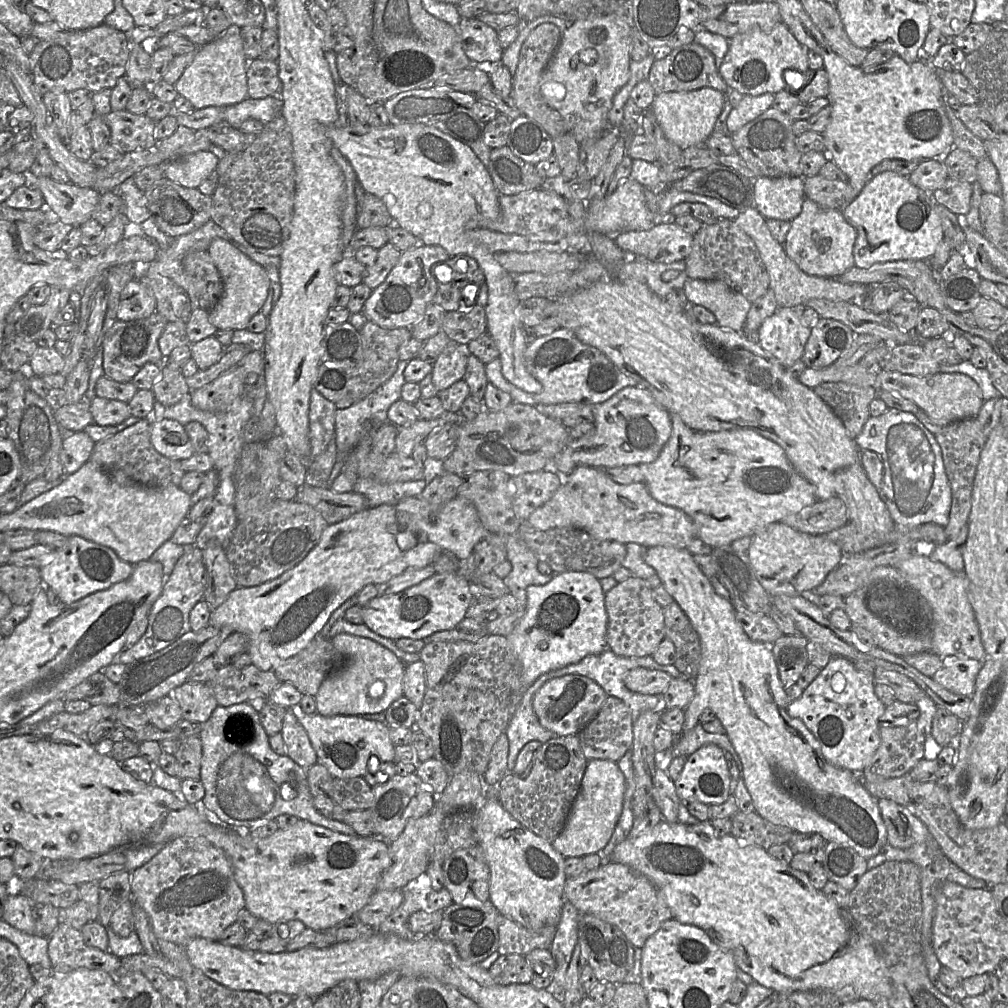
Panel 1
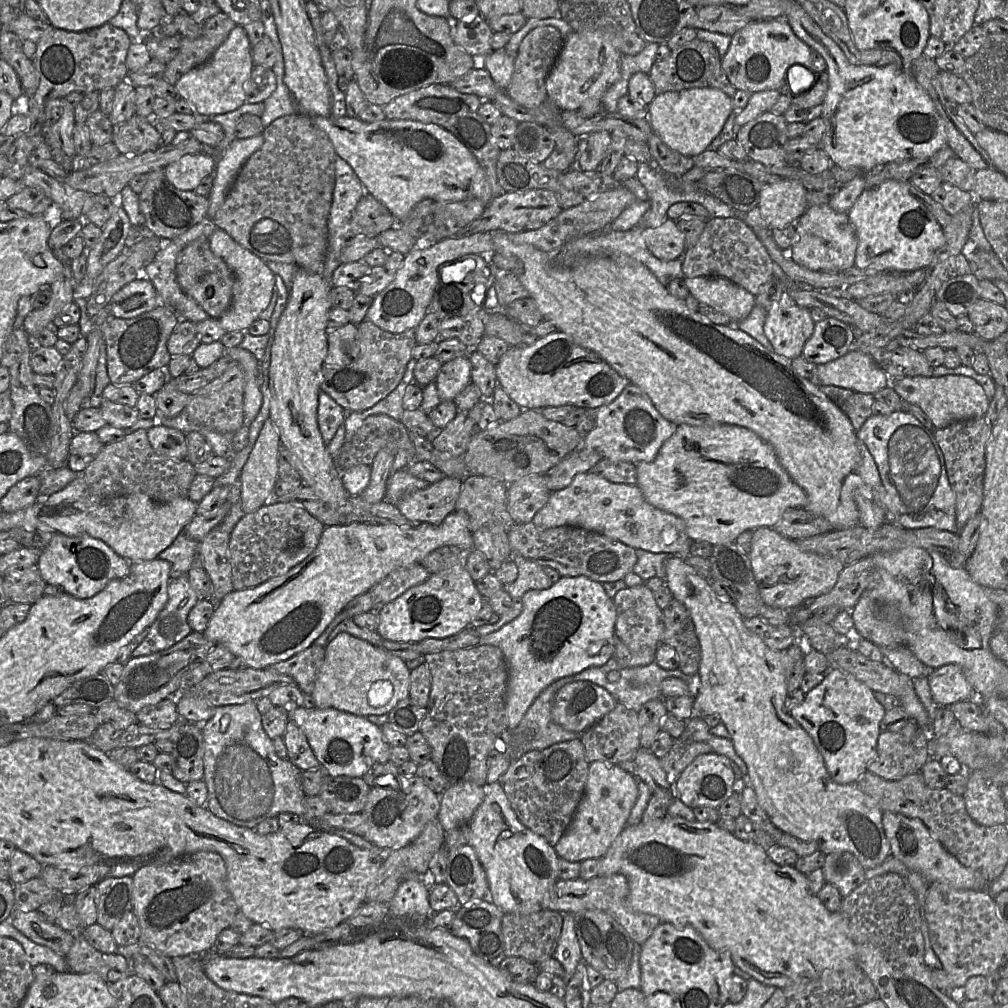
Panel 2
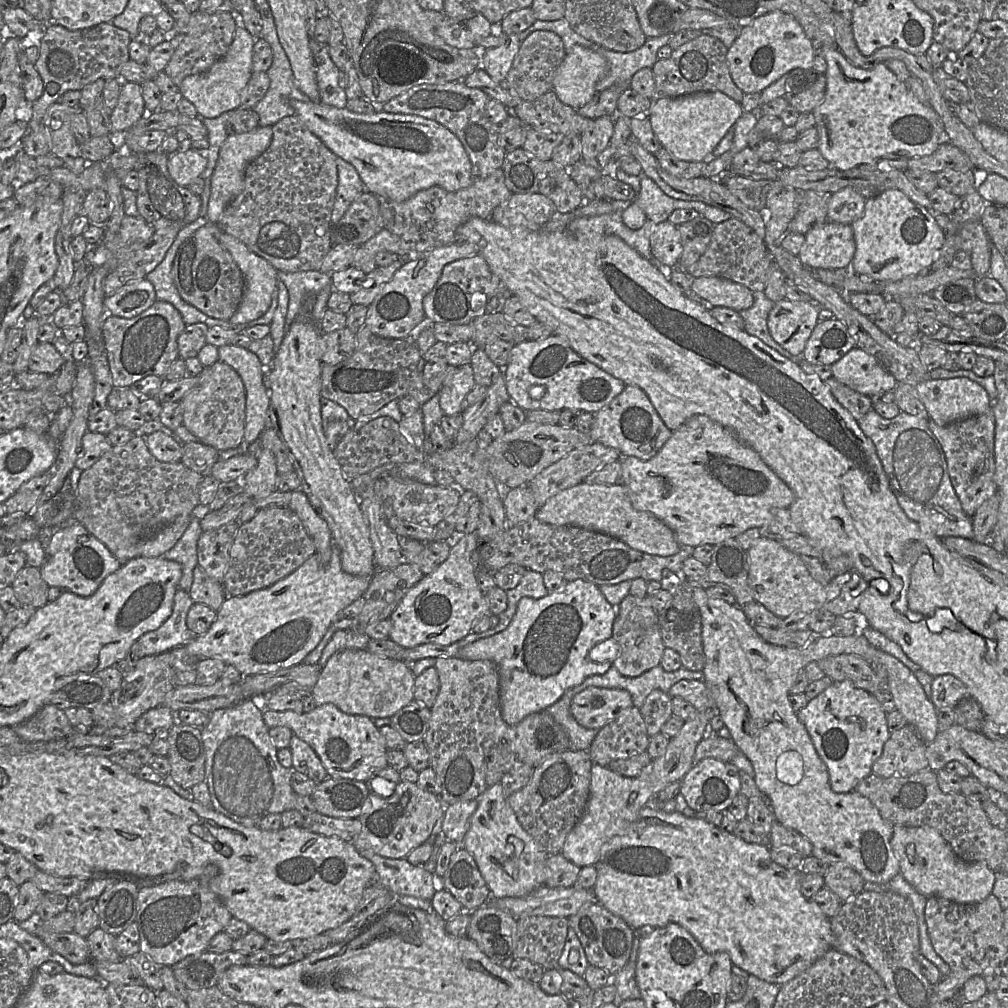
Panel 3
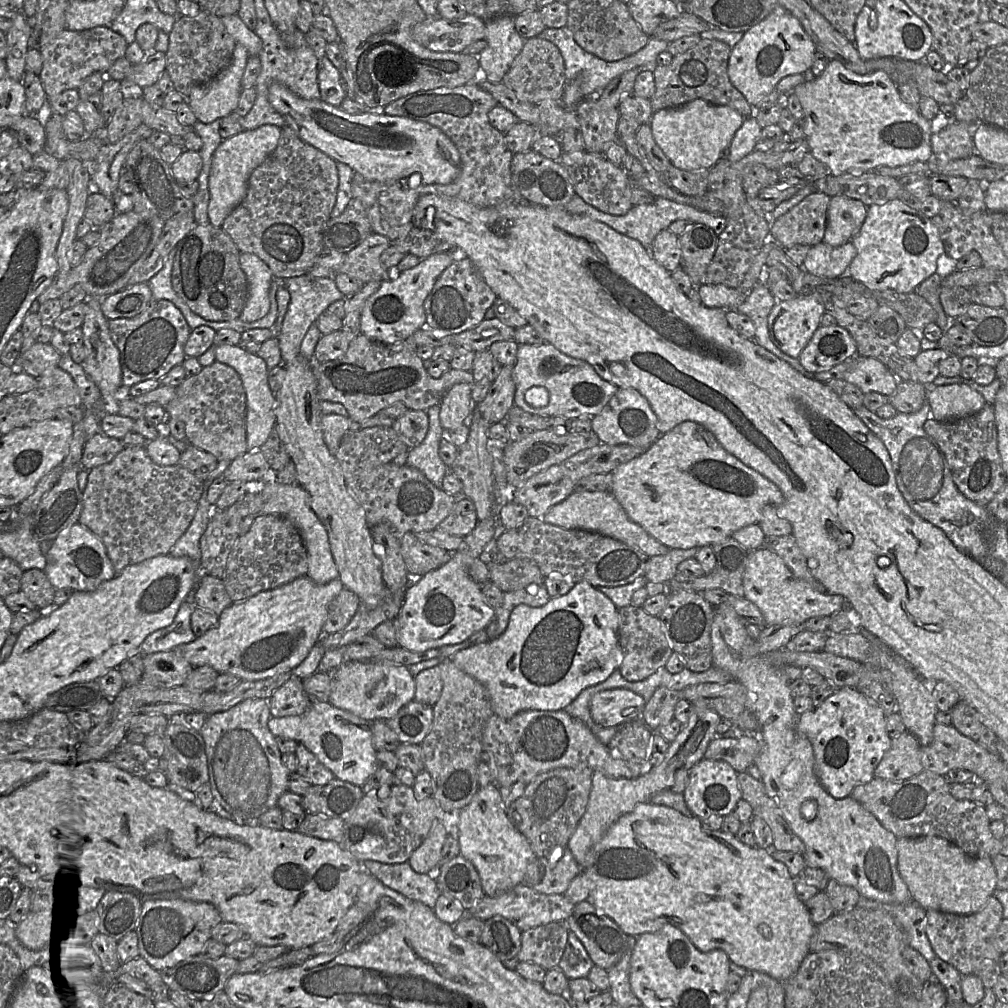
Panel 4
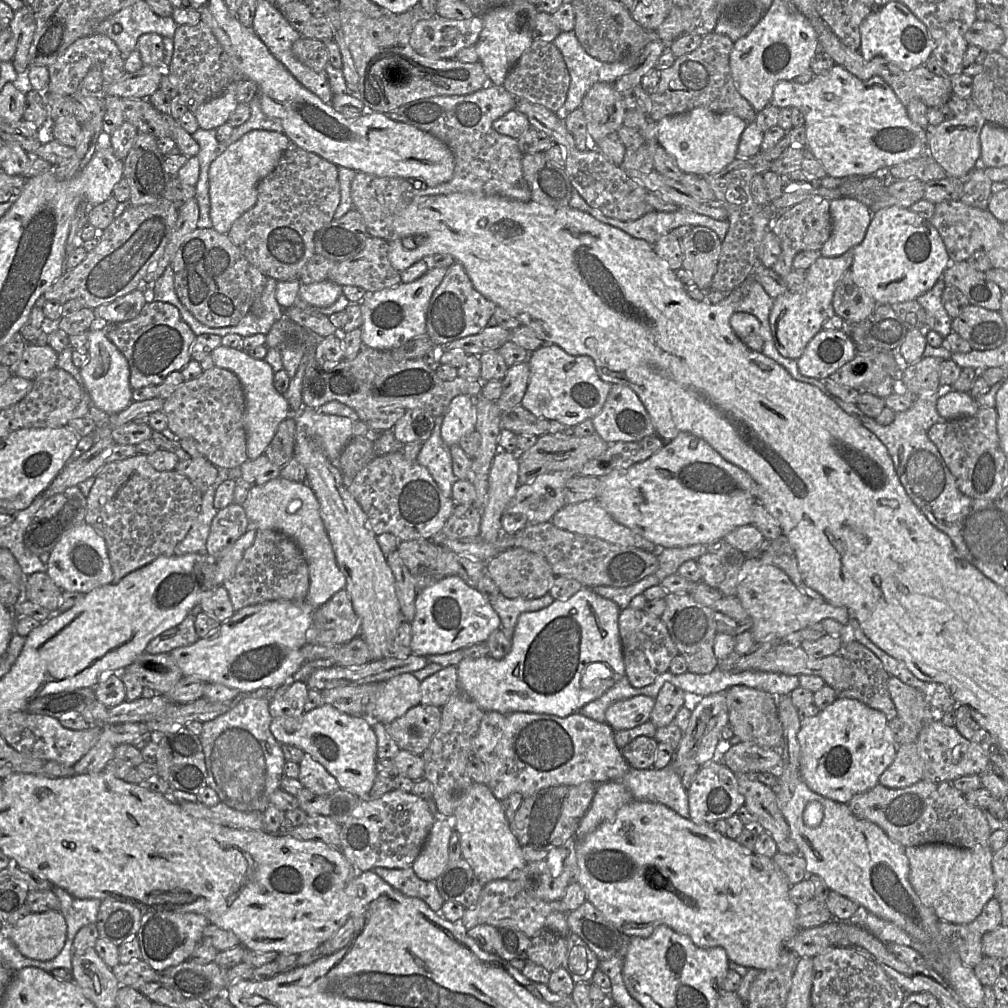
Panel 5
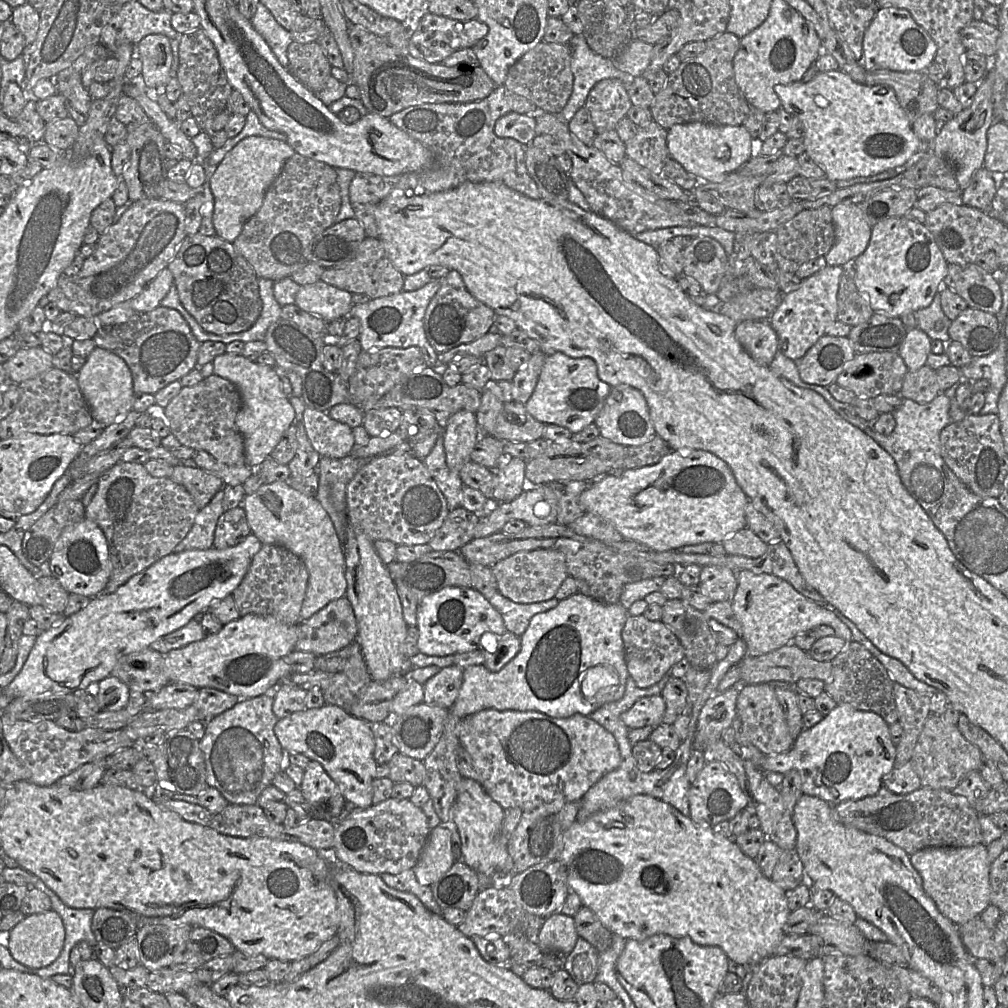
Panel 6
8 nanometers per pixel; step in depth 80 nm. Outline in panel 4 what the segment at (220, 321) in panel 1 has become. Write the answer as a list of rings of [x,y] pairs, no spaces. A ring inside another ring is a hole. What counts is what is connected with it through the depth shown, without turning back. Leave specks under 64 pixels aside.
[[[241,252],[239,263],[248,283],[248,299],[239,319],[254,322],[269,311],[269,291],[274,276],[268,265],[252,253]]]

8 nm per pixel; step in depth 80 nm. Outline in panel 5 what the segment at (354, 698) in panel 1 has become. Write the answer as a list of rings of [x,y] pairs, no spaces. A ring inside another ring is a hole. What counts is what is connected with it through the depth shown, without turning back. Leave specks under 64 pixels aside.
[[[403,673],[379,682],[374,700],[365,708],[370,721],[390,724],[421,703],[420,682],[413,673]]]

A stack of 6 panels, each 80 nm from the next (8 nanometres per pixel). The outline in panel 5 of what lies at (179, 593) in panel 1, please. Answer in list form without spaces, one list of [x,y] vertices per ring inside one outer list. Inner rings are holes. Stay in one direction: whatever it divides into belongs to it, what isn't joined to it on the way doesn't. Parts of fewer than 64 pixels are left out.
[[[190,612],[177,626],[166,630],[145,647],[149,654],[170,653],[172,650],[195,643],[199,636],[195,630],[195,616]]]

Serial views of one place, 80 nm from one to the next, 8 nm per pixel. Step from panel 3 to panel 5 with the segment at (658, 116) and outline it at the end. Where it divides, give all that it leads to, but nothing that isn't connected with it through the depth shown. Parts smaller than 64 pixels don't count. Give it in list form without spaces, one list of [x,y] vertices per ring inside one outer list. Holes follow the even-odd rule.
[[[704,107],[666,116],[657,122],[658,143],[675,160],[683,173],[705,176],[718,172],[737,157],[741,134],[747,122],[732,114],[720,114]]]

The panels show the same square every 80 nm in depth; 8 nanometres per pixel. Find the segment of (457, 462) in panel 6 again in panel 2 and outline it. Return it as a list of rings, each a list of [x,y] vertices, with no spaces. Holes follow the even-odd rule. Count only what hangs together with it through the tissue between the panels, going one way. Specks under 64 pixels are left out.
[[[460,356],[444,363],[435,380],[441,401],[454,401],[471,383],[471,364],[468,356]]]

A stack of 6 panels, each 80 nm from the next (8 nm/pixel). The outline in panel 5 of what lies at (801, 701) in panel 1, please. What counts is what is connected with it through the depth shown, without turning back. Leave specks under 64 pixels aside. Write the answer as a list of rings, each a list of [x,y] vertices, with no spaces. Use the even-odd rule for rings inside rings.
[[[837,698],[816,716],[802,720],[797,739],[801,779],[812,791],[840,803],[848,803],[854,795],[874,788],[881,774],[894,761],[898,747],[884,713],[850,698]]]

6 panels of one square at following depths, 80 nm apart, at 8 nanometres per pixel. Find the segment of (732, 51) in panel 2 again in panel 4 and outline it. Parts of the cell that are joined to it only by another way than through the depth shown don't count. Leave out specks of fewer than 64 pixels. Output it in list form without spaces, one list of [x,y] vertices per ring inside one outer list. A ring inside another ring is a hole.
[[[775,7],[761,22],[747,30],[742,39],[731,49],[728,77],[751,106],[776,89],[784,77],[808,74],[816,47],[800,22],[783,7]]]

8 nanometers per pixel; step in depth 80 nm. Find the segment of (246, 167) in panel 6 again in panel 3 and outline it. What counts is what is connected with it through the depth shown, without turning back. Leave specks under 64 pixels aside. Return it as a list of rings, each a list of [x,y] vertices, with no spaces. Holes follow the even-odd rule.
[[[272,126],[257,127],[247,133],[230,135],[220,147],[218,160],[211,179],[211,191],[208,202],[207,218],[218,223],[227,205],[238,196],[244,187],[245,169],[248,164],[259,157],[272,141]]]

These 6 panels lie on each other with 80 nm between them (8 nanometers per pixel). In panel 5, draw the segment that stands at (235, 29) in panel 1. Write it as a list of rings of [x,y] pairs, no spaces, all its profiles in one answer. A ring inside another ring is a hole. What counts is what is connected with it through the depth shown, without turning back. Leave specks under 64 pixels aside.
[[[233,82],[220,96],[201,104],[194,111],[193,114],[200,128],[204,130],[216,129],[228,121],[238,104],[236,83]]]

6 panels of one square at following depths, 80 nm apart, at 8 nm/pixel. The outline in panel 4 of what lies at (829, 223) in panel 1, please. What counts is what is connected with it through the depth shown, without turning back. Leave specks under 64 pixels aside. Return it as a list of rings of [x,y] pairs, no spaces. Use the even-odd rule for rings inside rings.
[[[822,241],[810,247],[802,269],[818,277],[836,279],[849,270],[855,255],[856,249],[852,241],[838,247]]]

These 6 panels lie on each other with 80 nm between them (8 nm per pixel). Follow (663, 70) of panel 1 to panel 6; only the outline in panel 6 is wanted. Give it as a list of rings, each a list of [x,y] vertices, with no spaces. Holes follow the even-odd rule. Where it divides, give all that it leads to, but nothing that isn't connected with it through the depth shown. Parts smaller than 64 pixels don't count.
[[[728,32],[707,41],[705,50],[698,56],[681,62],[679,67],[668,74],[664,87],[654,95],[649,107],[653,120],[668,130],[676,124],[703,122],[719,126],[741,126],[749,113],[749,103],[740,92],[733,72],[733,58],[740,45],[740,39]]]

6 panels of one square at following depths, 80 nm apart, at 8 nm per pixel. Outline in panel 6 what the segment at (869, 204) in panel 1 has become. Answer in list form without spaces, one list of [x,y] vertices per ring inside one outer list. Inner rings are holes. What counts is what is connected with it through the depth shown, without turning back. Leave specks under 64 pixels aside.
[[[904,216],[889,218],[874,226],[867,249],[853,261],[858,290],[869,300],[875,312],[883,312],[894,317],[928,307],[935,295],[940,292],[948,271],[948,265],[925,225],[909,220]]]

